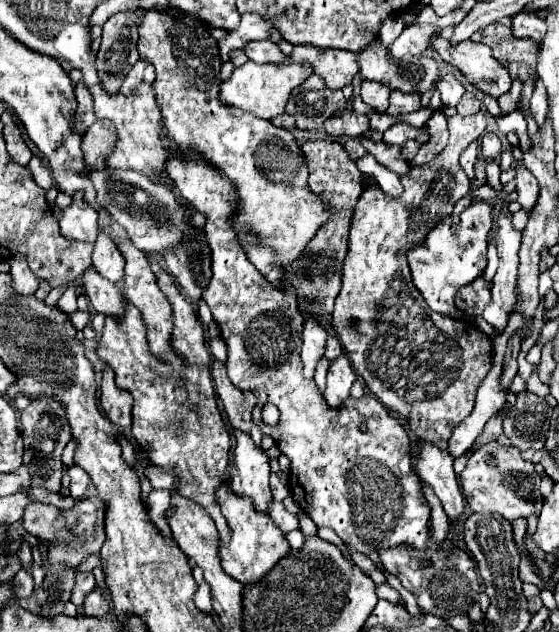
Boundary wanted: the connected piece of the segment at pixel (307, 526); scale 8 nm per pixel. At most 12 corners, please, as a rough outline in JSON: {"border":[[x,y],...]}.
{"border":[[303,510],[297,514],[305,536],[317,534],[317,526]]}

